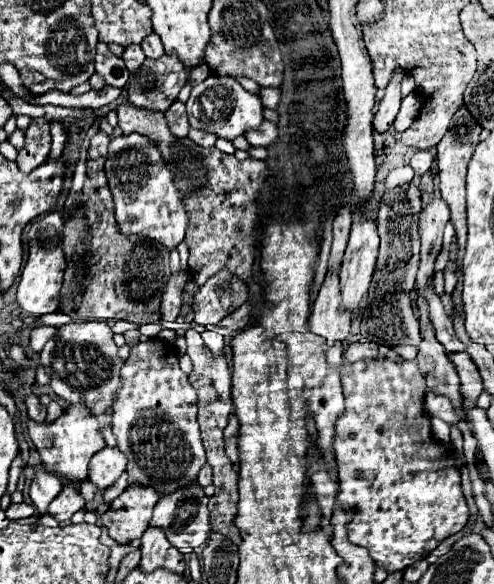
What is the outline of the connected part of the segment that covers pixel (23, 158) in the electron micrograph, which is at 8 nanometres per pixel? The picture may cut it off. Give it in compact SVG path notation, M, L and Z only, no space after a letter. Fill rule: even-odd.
M36 118L26 130L26 144L18 152L16 164L24 174L30 174L34 168L46 162L50 154L52 138L50 138L50 122L46 118Z

